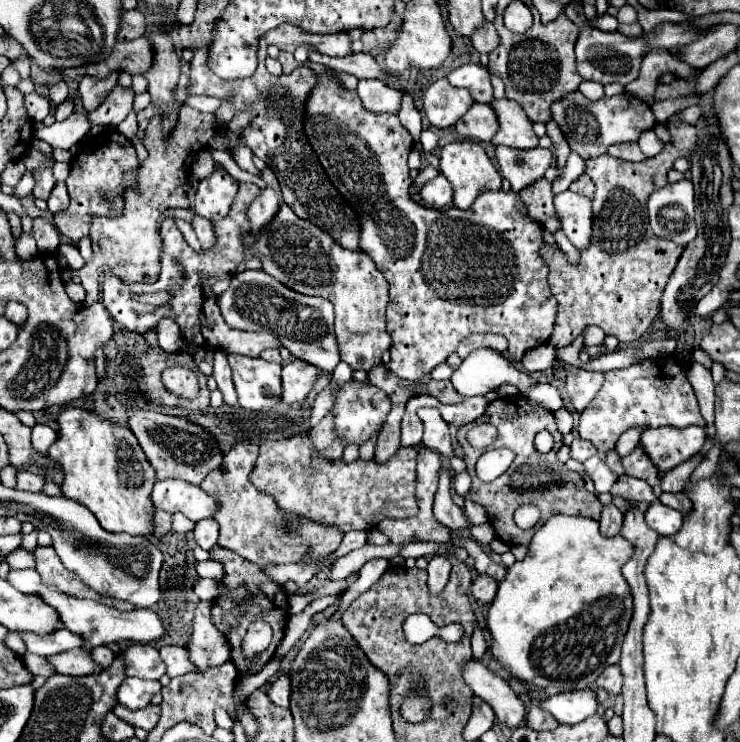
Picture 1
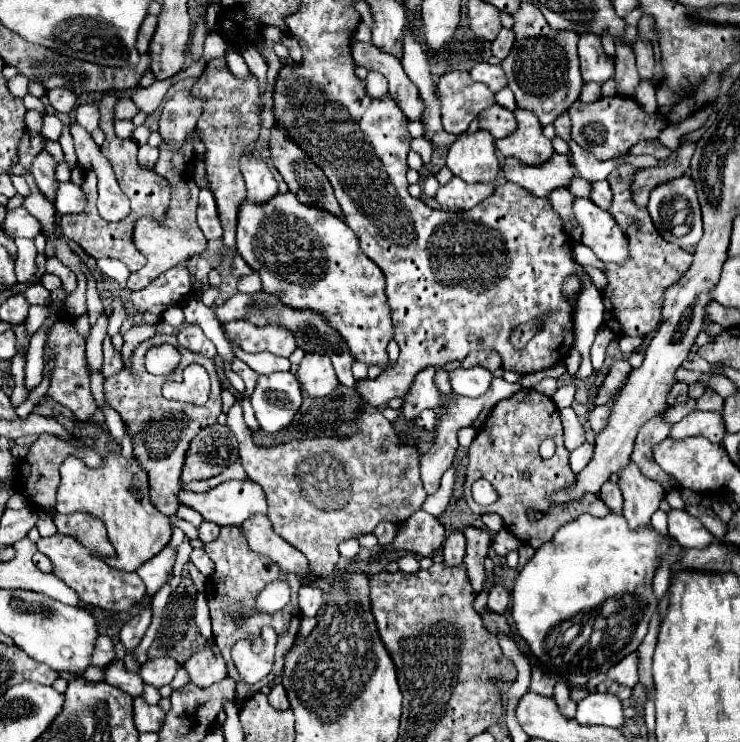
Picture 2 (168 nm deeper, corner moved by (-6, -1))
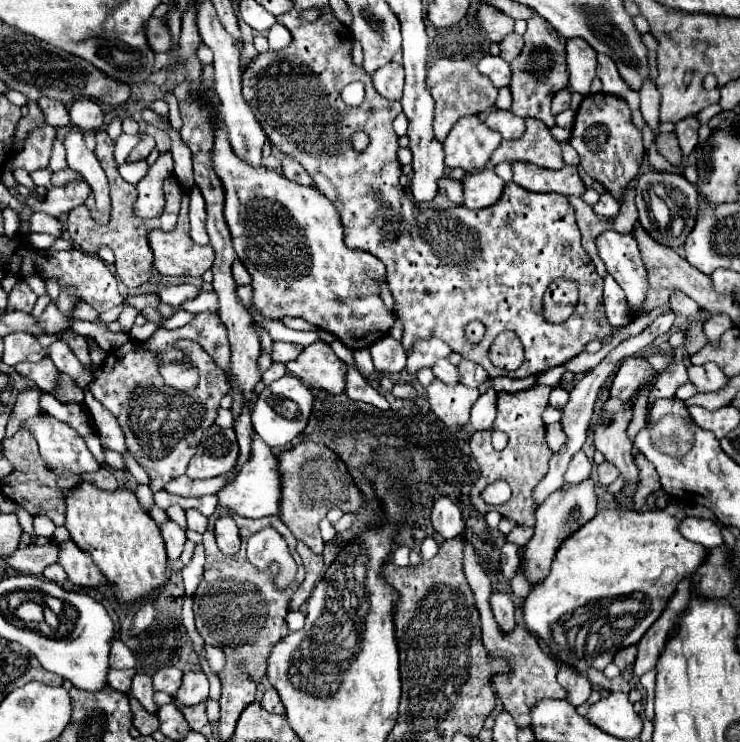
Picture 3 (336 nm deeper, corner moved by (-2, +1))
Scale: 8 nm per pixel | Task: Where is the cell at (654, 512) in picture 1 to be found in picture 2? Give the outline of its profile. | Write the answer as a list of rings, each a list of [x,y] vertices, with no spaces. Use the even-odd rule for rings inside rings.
[[[669,510],[667,516],[669,516],[669,534],[677,542],[681,542],[683,548],[705,548],[713,542],[713,536],[687,510]]]

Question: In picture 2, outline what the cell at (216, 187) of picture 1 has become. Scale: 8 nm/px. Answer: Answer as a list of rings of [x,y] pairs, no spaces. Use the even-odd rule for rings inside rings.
[[[201,190],[199,192],[197,222],[199,222],[199,228],[203,230],[203,234],[205,234],[207,240],[213,240],[213,238],[221,238],[223,236],[219,212],[217,212],[217,202],[215,202],[211,190]]]

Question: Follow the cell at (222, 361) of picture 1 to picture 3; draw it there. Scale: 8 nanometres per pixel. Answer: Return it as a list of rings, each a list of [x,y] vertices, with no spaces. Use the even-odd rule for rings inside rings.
[[[253,434],[253,454],[251,460],[235,474],[233,482],[223,486],[217,492],[219,504],[229,508],[231,512],[245,516],[245,518],[263,518],[271,514],[279,514],[281,506],[281,472],[279,472],[279,462],[275,454]]]

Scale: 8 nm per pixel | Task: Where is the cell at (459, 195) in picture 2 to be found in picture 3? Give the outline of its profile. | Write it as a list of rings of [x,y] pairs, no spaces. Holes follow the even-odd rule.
[[[485,168],[479,174],[465,176],[463,188],[467,208],[485,208],[499,202],[505,190],[505,180],[501,180],[493,168]]]

